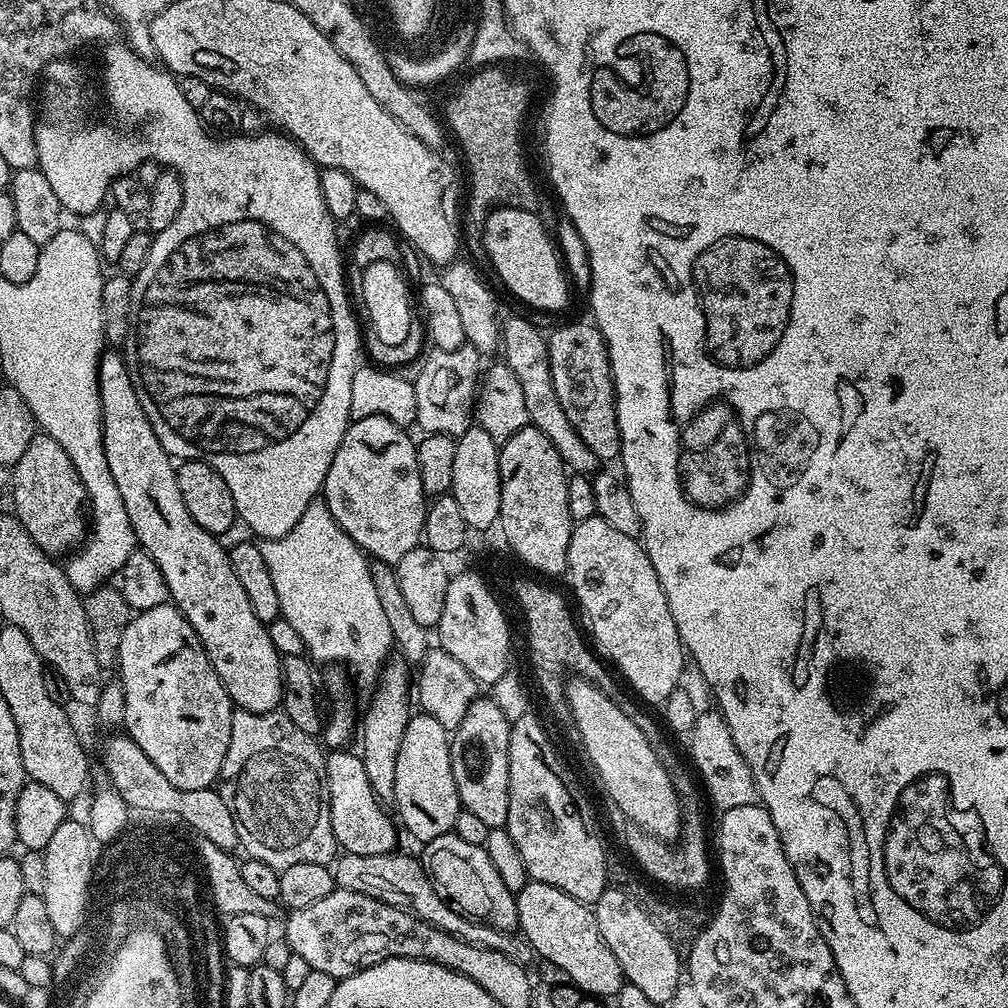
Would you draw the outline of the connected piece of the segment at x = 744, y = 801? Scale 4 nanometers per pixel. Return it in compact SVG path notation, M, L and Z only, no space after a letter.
M715 711L712 712L706 713L705 716L704 713L697 715L691 733L687 737L688 752L692 755L691 767L698 773L703 791L706 796L708 791L713 806L723 813L726 810L734 810L734 806L750 806L757 803L758 793L754 774L746 758L742 758L738 746L734 746L734 738L730 734L728 723L724 721L723 716Z

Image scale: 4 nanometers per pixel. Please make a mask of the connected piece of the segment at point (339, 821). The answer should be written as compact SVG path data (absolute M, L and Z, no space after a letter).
M352 750L329 751L326 756L326 774L330 790L330 823L334 826L337 845L350 854L386 854L397 851L397 825L390 812L388 817L384 809L387 807L374 794L374 786L370 786L370 778L366 778L366 766L359 755Z

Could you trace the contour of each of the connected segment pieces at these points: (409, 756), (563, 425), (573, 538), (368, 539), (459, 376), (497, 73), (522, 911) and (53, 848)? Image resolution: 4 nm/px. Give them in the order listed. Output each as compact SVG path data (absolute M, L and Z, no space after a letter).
M419 714L420 716L413 715L409 719L408 725L406 726L406 734L402 734L402 746L398 746L398 766L394 766L394 794L396 799L394 801L394 807L396 807L395 815L398 817L400 815L399 823L402 825L404 823L404 828L413 836L414 839L420 840L419 842L427 842L438 838L439 836L444 836L447 832L452 831L454 826L454 818L458 818L458 814L462 810L462 805L460 799L458 798L458 786L454 782L454 770L452 769L452 745L450 743L450 732L442 726L442 722L438 722L438 718L429 716L427 714Z
M518 316L512 317L502 326L502 352L505 363L513 374L519 378L522 386L523 398L526 403L529 423L536 427L549 438L551 444L558 450L559 457L564 465L576 474L592 474L597 471L598 461L594 450L578 438L574 426L566 418L566 412L554 393L553 375L550 374L549 348L547 337L528 320Z
M598 515L581 520L570 534L566 580L572 583L572 592L576 595L585 618L588 619L587 631L590 636L592 631L591 639L594 644L596 639L595 647L599 655L606 658L613 669L616 667L628 679L629 686L645 700L645 705L663 705L664 700L670 698L672 691L681 683L684 660L686 664L686 649L680 640L678 626L670 614L662 582L658 582L658 574L643 543L637 537L614 530L614 526L609 526Z
M371 416L361 420L352 420L342 438L342 442L338 446L338 454L334 454L334 462L330 462L330 470L326 474L326 482L322 489L322 503L328 507L330 514L334 514L334 520L338 522L338 526L342 526L342 530L346 530L346 534L350 534L350 538L359 546L361 552L367 554L372 560L381 560L393 566L402 558L406 558L406 554L410 554L410 550L421 547L424 535L424 519L428 513L429 505L422 486L422 478L418 474L417 441L415 439L411 440L404 432L407 431L401 425L390 422L390 418L385 416Z
M465 342L458 350L442 350L436 348L432 353L423 357L424 365L419 374L416 385L416 424L424 427L425 433L446 434L447 436L461 436L467 428L474 424L474 405L478 395L478 381L482 376L482 357L474 346Z
M484 66L477 76L472 76L456 92L456 97L448 104L448 124L457 136L457 143L467 149L468 159L472 165L474 196L466 200L468 217L462 220L462 236L472 236L472 246L467 255L473 252L473 261L487 261L488 251L484 245L484 223L496 208L517 208L527 212L539 209L540 196L536 193L536 184L528 173L528 164L524 161L524 144L520 141L520 127L524 124L524 115L528 112L528 88L516 76L503 72L500 66Z
M537 880L522 886L520 892L515 893L516 905L518 906L518 928L528 945L541 961L548 961L557 966L562 966L569 974L571 983L581 992L592 998L615 998L626 983L622 966L618 966L618 958L606 946L602 934L598 930L596 913L589 905L583 904L578 898L558 890L554 886L546 886Z
M71 819L64 820L50 842L44 847L46 858L46 914L54 926L57 937L72 938L84 924L84 911L88 908L88 887L92 884L92 847L94 841L87 825Z

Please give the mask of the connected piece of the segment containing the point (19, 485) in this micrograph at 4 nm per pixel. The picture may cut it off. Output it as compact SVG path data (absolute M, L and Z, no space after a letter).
M37 434L11 472L14 515L26 526L26 534L47 556L64 558L75 553L86 540L86 497L66 450L54 438Z

